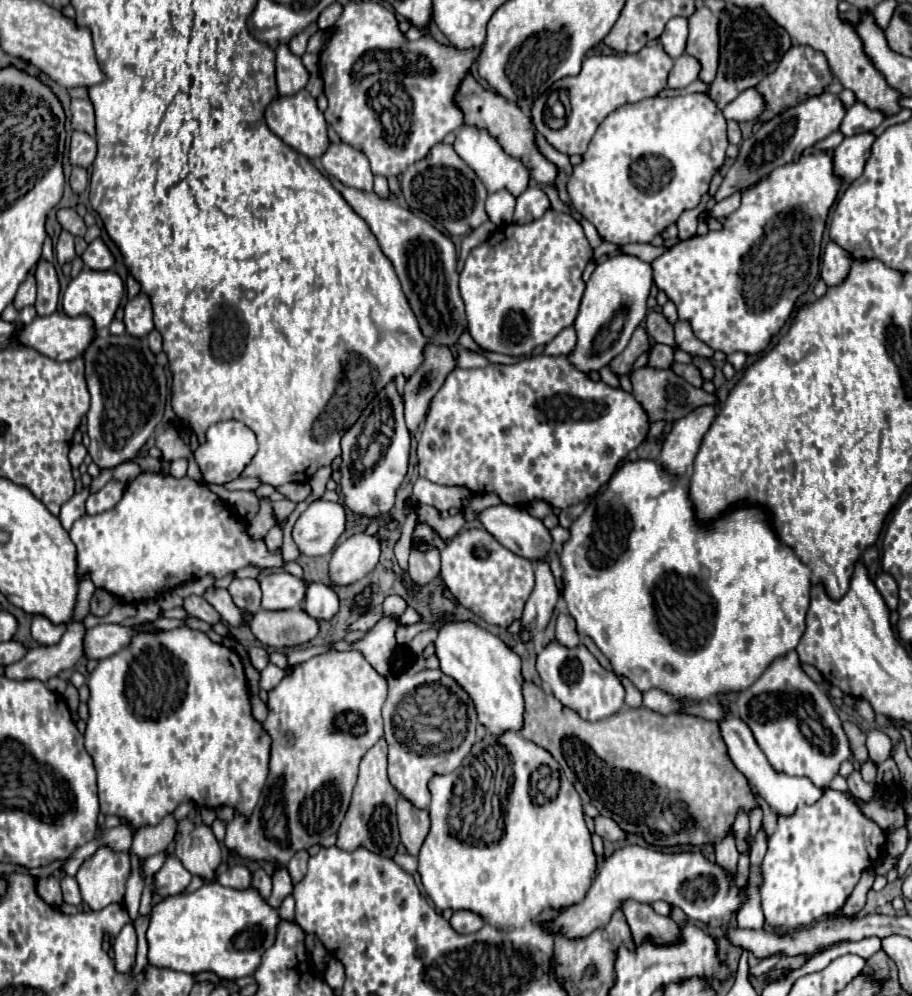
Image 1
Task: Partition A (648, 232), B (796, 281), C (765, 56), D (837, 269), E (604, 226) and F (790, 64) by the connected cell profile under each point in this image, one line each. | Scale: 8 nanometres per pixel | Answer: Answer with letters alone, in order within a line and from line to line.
A E
B
C
D
F

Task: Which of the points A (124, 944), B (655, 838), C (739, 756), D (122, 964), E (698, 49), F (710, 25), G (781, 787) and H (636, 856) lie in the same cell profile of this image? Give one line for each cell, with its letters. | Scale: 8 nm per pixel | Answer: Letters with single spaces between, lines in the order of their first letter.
A D
B
C G
E F
H

